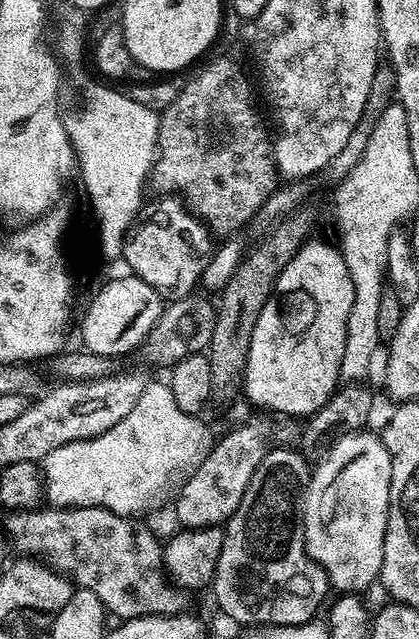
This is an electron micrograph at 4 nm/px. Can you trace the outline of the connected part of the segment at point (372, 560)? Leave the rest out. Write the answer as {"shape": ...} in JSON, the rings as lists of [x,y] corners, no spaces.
{"shape":[[[341,433],[331,443],[332,451],[328,450],[319,459],[316,467],[320,467],[311,471],[308,492],[304,495],[304,541],[308,544],[308,555],[327,572],[329,587],[340,594],[359,595],[360,590],[379,579],[382,568],[390,504],[392,457],[383,441],[377,435],[375,438],[368,433]]]}

